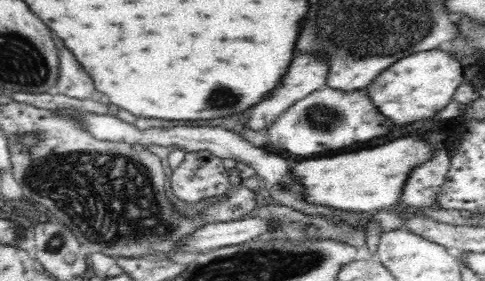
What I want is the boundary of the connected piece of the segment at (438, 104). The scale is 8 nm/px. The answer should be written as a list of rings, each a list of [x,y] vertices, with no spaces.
[[[446,47],[412,54],[388,68],[372,85],[368,86],[374,103],[382,113],[392,117],[396,128],[418,120],[432,118],[444,110],[456,96],[466,72],[461,58]]]

